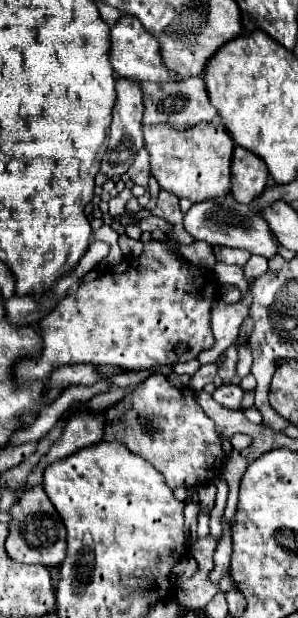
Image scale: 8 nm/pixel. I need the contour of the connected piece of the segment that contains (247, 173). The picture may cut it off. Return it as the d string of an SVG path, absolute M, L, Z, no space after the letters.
M236 147L232 157L232 197L242 205L250 205L264 191L266 181L266 163L252 151Z

